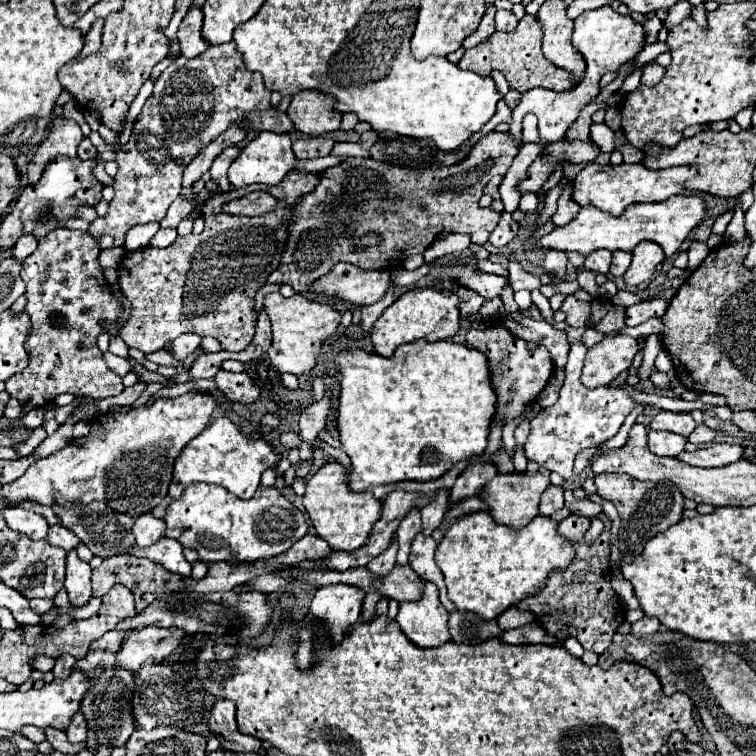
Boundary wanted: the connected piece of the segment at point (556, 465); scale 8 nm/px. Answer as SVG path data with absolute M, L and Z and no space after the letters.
M576 339L570 347L568 363L566 363L566 381L560 389L560 397L552 407L544 407L532 421L532 429L528 435L528 441L524 443L526 457L530 461L536 461L538 465L544 465L548 471L556 471L564 479L570 479L574 475L574 457L586 449L600 445L608 439L612 439L618 429L622 427L626 415L634 409L634 399L622 391L622 389L612 389L612 387L598 387L590 389L582 385L580 381L580 371L582 371L582 361L586 355L586 347L582 339Z

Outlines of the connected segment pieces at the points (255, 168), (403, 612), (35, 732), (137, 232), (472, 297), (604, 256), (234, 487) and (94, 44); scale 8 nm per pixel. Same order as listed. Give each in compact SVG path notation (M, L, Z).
M260 131L252 141L248 141L240 155L232 161L228 169L228 179L234 187L252 185L252 183L266 183L276 185L282 181L282 177L294 167L294 153L292 153L292 141L288 133L274 133L274 131Z
M424 581L418 601L400 603L396 617L402 633L418 647L440 647L450 639L448 611L438 599L438 587Z
M25 726L20 730L20 733L36 744L46 739L44 729L36 726Z
M146 223L146 225L136 225L126 233L124 239L124 249L126 251L136 251L142 249L150 243L150 239L156 235L156 231L160 229L158 223Z
M464 287L462 303L460 303L462 317L466 317L468 313L478 313L478 309L482 307L482 303L484 303L484 297L482 297L482 295L478 295L476 291L472 291L472 289L466 289L466 287Z
M598 249L598 251L592 251L590 255L586 255L584 267L590 269L590 271L594 271L594 273L606 275L608 273L608 267L610 267L610 259L612 259L612 253L610 251Z
M218 417L200 435L196 435L196 439L192 439L176 457L168 495L172 499L178 499L190 483L206 481L228 489L240 499L250 499L260 485L262 471L274 465L276 465L276 457L268 441L264 439L254 441L248 435L244 435L228 417Z
M96 19L94 25L90 27L90 31L84 35L84 49L80 51L78 59L80 59L80 57L84 59L86 55L98 51L98 47L100 47L100 35L102 35L102 25L104 25L104 19Z

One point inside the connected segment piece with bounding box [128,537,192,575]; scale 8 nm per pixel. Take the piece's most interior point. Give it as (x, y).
(166, 551)

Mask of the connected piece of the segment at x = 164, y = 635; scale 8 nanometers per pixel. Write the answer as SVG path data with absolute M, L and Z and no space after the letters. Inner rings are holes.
M148 625L144 629L134 629L126 635L120 651L116 653L116 667L138 671L146 659L152 659L154 663L160 663L168 653L176 649L176 645L182 639L180 629L160 629L154 625ZM162 639L172 639L172 643L162 643Z

